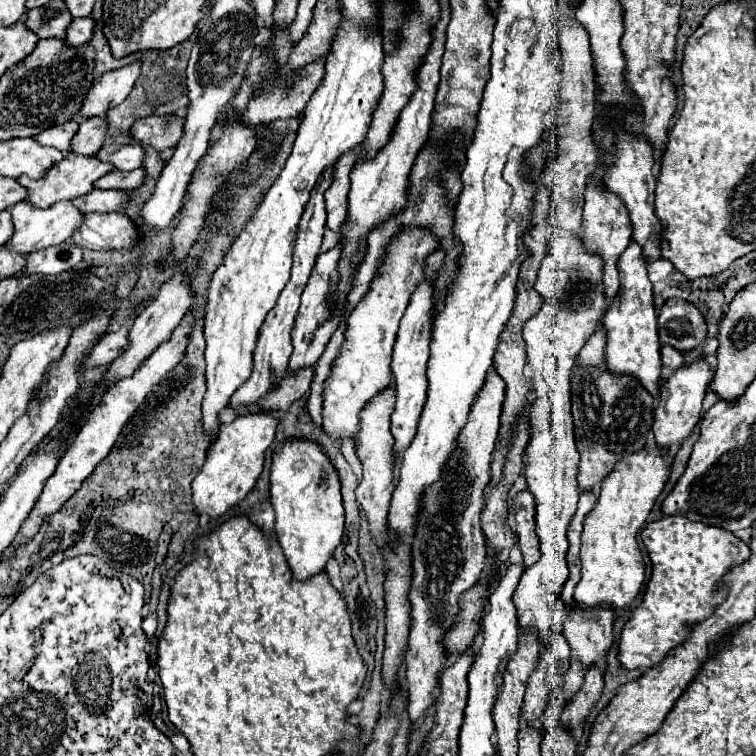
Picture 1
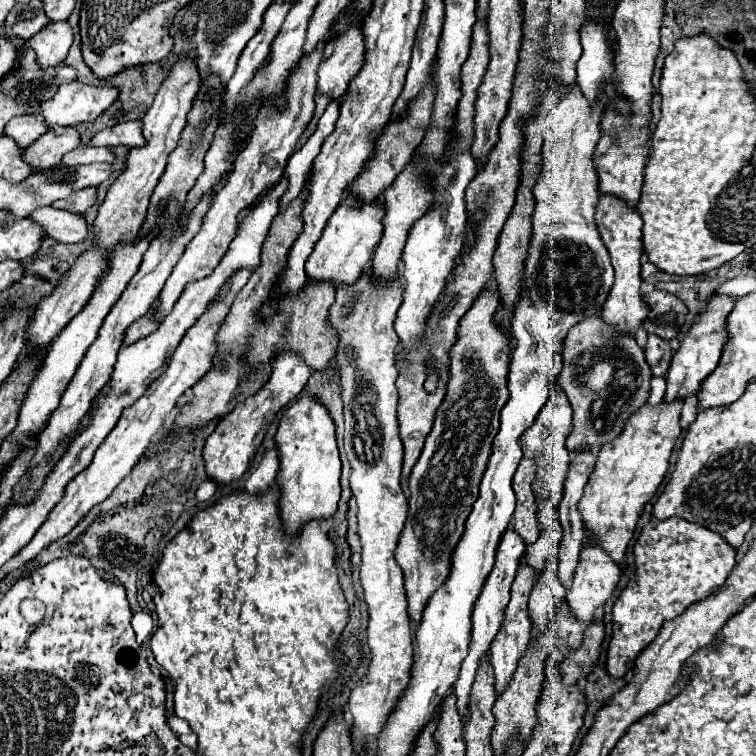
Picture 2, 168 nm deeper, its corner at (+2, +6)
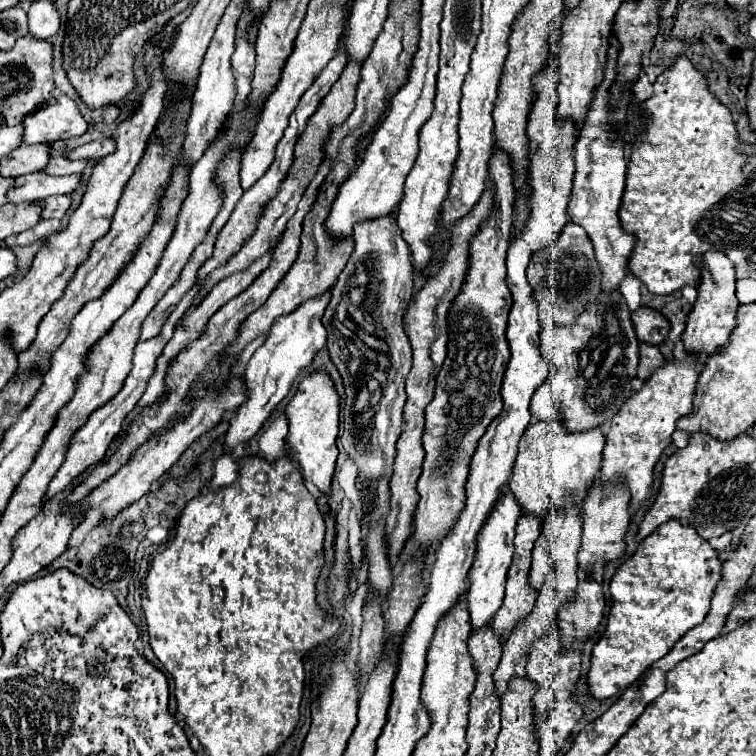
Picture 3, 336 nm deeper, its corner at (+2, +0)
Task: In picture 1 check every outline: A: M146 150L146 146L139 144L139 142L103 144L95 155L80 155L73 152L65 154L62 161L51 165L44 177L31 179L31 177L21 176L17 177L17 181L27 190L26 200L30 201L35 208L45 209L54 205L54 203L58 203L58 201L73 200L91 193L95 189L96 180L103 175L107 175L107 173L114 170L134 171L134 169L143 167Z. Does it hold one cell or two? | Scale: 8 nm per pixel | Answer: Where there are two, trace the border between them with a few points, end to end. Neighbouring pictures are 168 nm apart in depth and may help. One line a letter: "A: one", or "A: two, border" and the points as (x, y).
A: two, border (95, 153), (101, 160), (109, 161), (115, 169)

